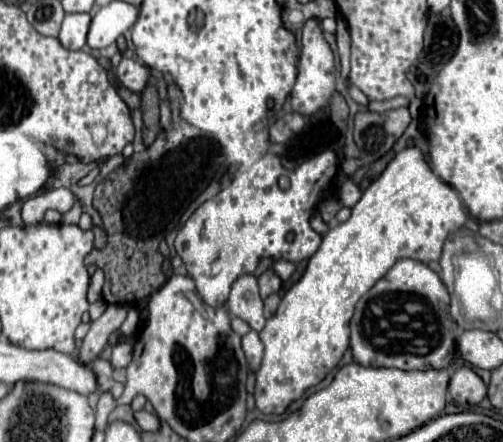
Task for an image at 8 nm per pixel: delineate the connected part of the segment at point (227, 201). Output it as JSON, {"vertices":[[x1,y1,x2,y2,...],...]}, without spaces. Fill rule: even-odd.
{"vertices":[[322,151,292,171,274,163,274,153,264,153,248,171,236,175,218,195,202,203,182,225,174,243,202,301,210,307,222,307,228,299,230,285,238,277,254,273,262,257,294,263,310,259,322,241,322,237,312,231,310,217,318,193,328,191,336,171,338,159,334,151],[284,175,290,179,288,189,280,189,278,185,278,179],[288,233,294,233,294,241,286,241]]}

